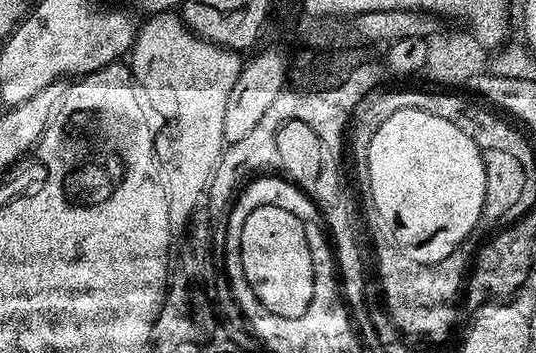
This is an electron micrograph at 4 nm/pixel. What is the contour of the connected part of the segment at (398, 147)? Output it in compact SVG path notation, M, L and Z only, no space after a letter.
M406 107L395 111L369 144L369 197L382 216L382 223L391 231L397 248L424 265L447 259L464 243L470 240L477 228L477 220L483 211L485 198L485 168L481 158L483 150L455 123L439 119L439 115L427 115L423 107Z

